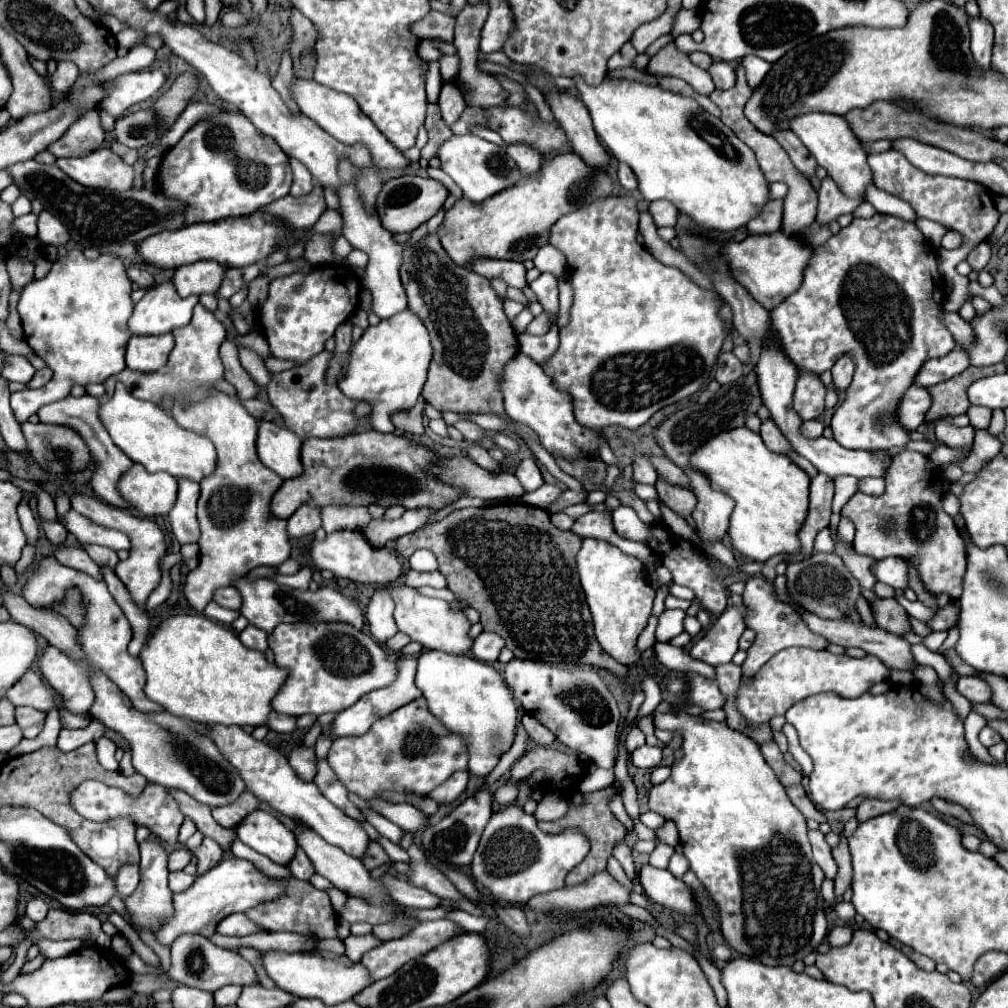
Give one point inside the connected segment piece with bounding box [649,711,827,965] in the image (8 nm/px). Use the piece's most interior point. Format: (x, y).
(747, 843)

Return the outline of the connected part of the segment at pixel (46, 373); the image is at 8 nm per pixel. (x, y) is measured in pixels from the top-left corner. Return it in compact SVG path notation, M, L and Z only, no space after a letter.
M45 367L45 369L41 369L41 371L37 371L37 373L33 375L33 379L31 379L31 383L29 383L27 387L29 387L29 389L43 387L49 379L51 379L51 369L49 369L49 367Z

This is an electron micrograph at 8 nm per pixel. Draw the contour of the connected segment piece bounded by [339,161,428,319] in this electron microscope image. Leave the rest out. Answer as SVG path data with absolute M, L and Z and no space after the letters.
M343 161L339 165L339 173L343 179L341 193L339 193L339 201L341 201L341 215L343 215L343 237L355 247L361 249L369 255L369 265L365 267L365 275L363 275L363 285L373 293L373 311L381 317L381 319L389 319L391 315L403 311L407 307L407 295L405 289L401 285L401 277L399 277L399 269L403 263L403 251L405 247L409 247L411 243L417 243L421 237L427 235L427 223L420 225L413 233L411 233L407 243L397 243L393 241L393 235L389 231L383 229L381 221L377 215L369 215L361 203L361 199L357 199L357 189L353 187L353 179L357 177L359 171L355 171L355 167L349 161Z

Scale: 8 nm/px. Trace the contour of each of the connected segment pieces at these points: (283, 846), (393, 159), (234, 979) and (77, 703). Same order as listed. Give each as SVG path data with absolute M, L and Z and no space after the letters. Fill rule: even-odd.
M261 809L249 813L235 831L245 845L279 865L287 865L297 849L295 835L275 815Z
M299 77L291 85L291 97L293 97L293 101L297 103L297 107L303 115L311 117L317 125L321 125L329 135L333 135L341 143L363 143L371 151L373 161L377 163L377 167L381 167L381 169L385 169L385 167L387 169L403 169L403 167L409 165L409 161L403 157L403 153L397 151L381 135L381 131L377 131L377 127L361 111L361 107L357 107L357 101L353 97L349 97L345 93L337 93L333 89L325 89L317 81L307 81L307 79L299 79Z
M181 935L171 943L169 977L175 979L179 985L197 987L197 989L203 989L203 991L209 991L209 993L215 993L217 989L221 989L225 985L255 985L257 983L255 969L249 967L249 961L245 961L237 951L213 945L203 935ZM195 951L201 951L201 955L203 955L201 965L193 963Z
M45 647L41 655L43 679L63 697L63 707L71 713L89 713L93 689L89 687L89 667L69 659L55 647Z

